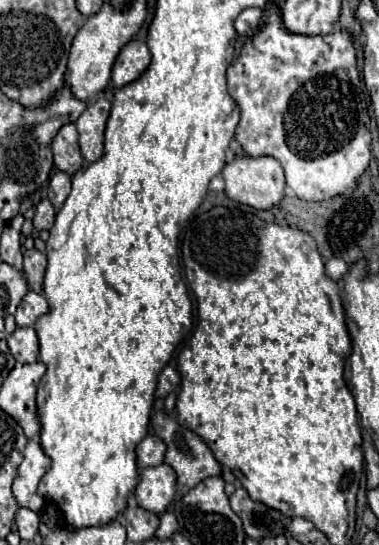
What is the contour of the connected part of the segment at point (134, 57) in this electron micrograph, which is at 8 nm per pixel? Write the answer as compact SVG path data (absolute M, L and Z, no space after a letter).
M133 39L129 41L121 53L117 55L117 61L113 65L113 87L121 89L133 81L137 81L151 65L151 51L145 41Z

